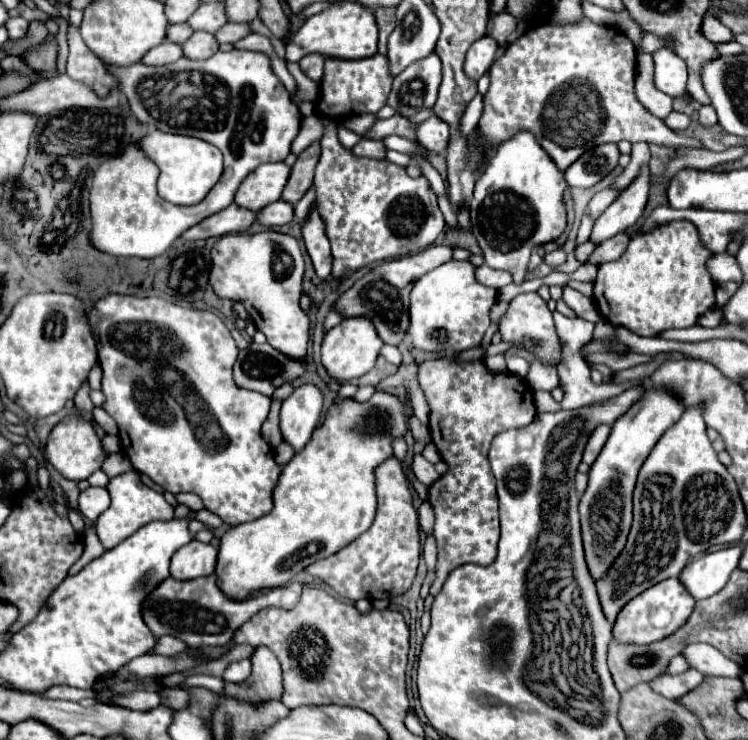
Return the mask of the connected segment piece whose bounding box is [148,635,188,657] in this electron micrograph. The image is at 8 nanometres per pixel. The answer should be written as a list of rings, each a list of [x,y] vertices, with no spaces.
[[[160,637],[158,641],[156,641],[156,647],[154,649],[150,649],[148,653],[152,653],[152,655],[166,655],[166,657],[174,657],[174,655],[178,655],[178,653],[184,653],[188,647],[180,641],[180,639],[172,639],[172,637]]]

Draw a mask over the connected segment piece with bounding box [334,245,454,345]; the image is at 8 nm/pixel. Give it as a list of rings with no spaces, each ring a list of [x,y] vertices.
[[[430,245],[424,251],[410,253],[392,261],[386,261],[378,267],[374,267],[370,273],[366,273],[362,279],[358,279],[334,305],[334,309],[342,311],[344,317],[354,315],[370,315],[374,319],[376,331],[388,345],[398,345],[404,339],[406,327],[408,327],[408,293],[414,287],[414,283],[426,275],[428,271],[436,269],[438,265],[452,259],[452,247],[448,245]]]

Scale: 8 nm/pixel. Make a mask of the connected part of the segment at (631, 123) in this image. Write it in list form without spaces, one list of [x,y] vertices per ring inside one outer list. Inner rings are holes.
[[[582,19],[578,25],[554,27],[550,21],[540,29],[528,29],[518,41],[506,47],[506,53],[494,61],[490,67],[490,89],[484,95],[484,111],[480,117],[482,145],[500,145],[510,139],[510,135],[520,129],[534,131],[538,143],[546,153],[558,163],[558,169],[566,169],[574,159],[598,143],[618,143],[622,139],[636,143],[658,143],[670,149],[676,147],[702,147],[698,141],[674,133],[664,125],[662,119],[648,113],[634,95],[634,75],[636,75],[636,53],[632,41],[618,29],[606,29],[590,19]]]

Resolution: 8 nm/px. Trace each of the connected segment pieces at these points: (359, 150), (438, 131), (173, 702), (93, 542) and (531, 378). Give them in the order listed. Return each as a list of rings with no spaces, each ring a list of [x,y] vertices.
[[[362,137],[360,143],[352,149],[352,153],[356,157],[376,157],[376,159],[382,159],[382,157],[386,157],[386,147],[382,145],[382,141],[374,141],[374,139]]]
[[[432,115],[418,125],[418,141],[434,153],[444,153],[450,141],[450,129],[436,115]]]
[[[164,689],[164,693],[162,693],[162,703],[164,703],[166,707],[170,707],[170,709],[180,711],[180,709],[188,707],[188,703],[190,703],[190,693],[184,691],[184,689],[174,689],[174,691]]]
[[[85,529],[84,544],[84,553],[81,555],[78,561],[76,561],[76,563],[70,567],[70,571],[68,571],[70,575],[76,575],[76,573],[83,569],[88,563],[90,563],[90,561],[98,558],[105,551],[98,539],[95,529]]]
[[[509,349],[506,352],[507,355],[518,355],[524,359],[530,361],[530,375],[526,375],[526,381],[528,385],[532,387],[532,391],[552,391],[558,387],[558,373],[556,373],[556,367],[546,367],[544,363],[538,363],[530,352],[524,349]]]

